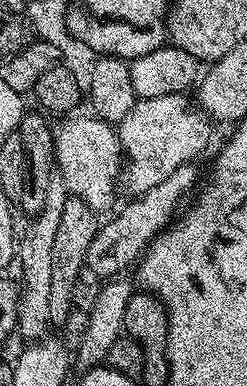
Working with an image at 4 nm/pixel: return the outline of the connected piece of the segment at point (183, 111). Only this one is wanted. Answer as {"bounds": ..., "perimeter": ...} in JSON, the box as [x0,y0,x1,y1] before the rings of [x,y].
{"bounds":[116,93,210,195],"perimeter":[[[168,93],[138,100],[133,110],[116,126],[124,161],[119,181],[123,189],[125,185],[129,195],[140,195],[151,191],[151,187],[163,183],[163,179],[167,179],[167,175],[171,175],[171,171],[196,162],[198,160],[196,157],[208,147],[210,118],[206,117],[200,108],[194,107],[191,101],[191,106],[189,106],[187,98],[185,93]]]}

